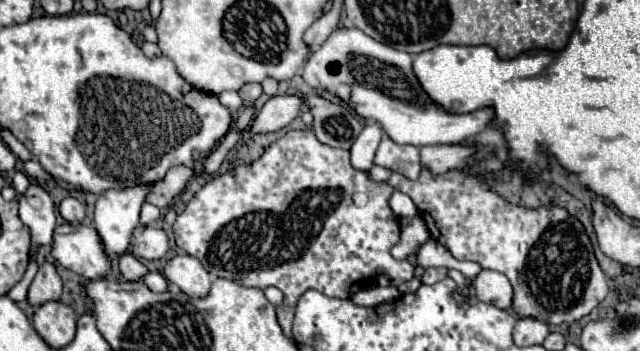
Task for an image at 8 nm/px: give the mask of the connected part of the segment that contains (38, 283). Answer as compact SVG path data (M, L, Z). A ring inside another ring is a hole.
M44 262L32 284L30 284L30 290L28 290L28 300L30 304L36 308L40 306L42 302L48 302L48 300L58 300L62 294L62 280L56 272L56 266L52 262Z

